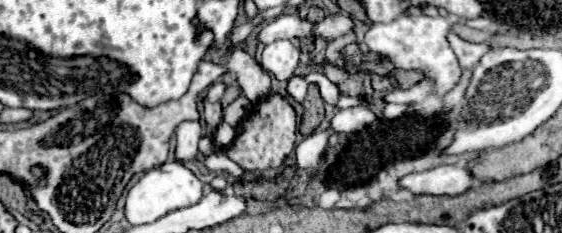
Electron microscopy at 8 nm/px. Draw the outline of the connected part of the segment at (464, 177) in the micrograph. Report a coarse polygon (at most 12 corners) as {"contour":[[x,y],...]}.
{"contour":[[443,164],[407,174],[413,194],[457,196],[473,186],[467,166]]}

